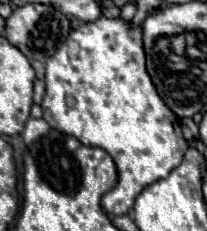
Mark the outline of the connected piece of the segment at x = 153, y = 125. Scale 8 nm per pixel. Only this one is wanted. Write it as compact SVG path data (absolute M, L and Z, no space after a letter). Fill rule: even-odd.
M100 17L74 29L60 51L46 61L46 95L42 101L42 111L52 129L72 135L84 145L102 147L114 159L118 169L118 185L102 197L104 211L112 215L126 215L132 209L136 195L150 183L164 179L172 169L176 169L188 149L178 117L164 105L160 95L156 95L156 89L146 73L140 29L130 29L128 21L122 21L120 17ZM66 99L74 99L74 107L68 107Z

